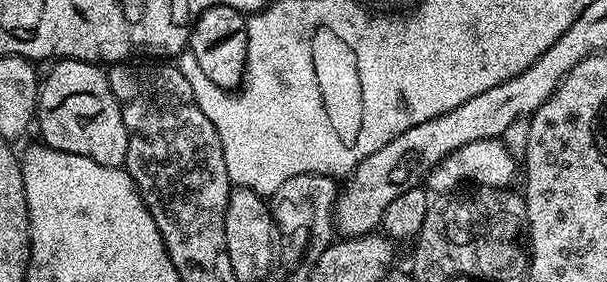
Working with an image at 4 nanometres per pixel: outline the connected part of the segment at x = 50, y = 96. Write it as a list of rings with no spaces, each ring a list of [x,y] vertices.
[[[59,59],[55,65],[56,67],[45,75],[39,89],[37,131],[39,127],[40,133],[43,134],[42,142],[58,151],[89,157],[89,161],[97,161],[97,165],[123,167],[127,161],[127,130],[123,124],[119,102],[107,80],[106,70],[94,63],[76,59]]]

